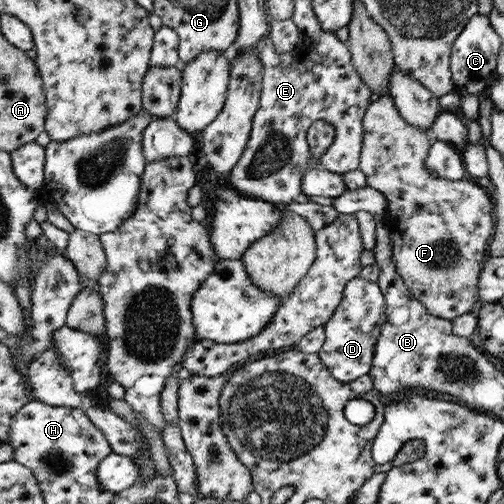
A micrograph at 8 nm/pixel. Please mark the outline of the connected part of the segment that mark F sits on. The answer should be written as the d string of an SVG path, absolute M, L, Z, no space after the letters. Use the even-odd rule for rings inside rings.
M390 96L378 97L368 108L364 118L364 148L361 149L359 169L366 176L368 187L380 191L387 200L385 225L388 227L395 265L400 278L413 295L438 318L453 320L470 313L476 302L476 286L480 289L480 266L486 256L488 240L494 232L492 202L474 181L438 178L425 166L430 147L436 139L430 131L423 131L404 122Z

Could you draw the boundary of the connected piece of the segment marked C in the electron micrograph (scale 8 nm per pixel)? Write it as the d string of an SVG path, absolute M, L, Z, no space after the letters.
M477 14L476 17L468 21L452 44L450 54L450 72L456 87L454 91L459 94L490 97L490 87L498 77L496 65L501 46L502 38L491 26L488 15Z

